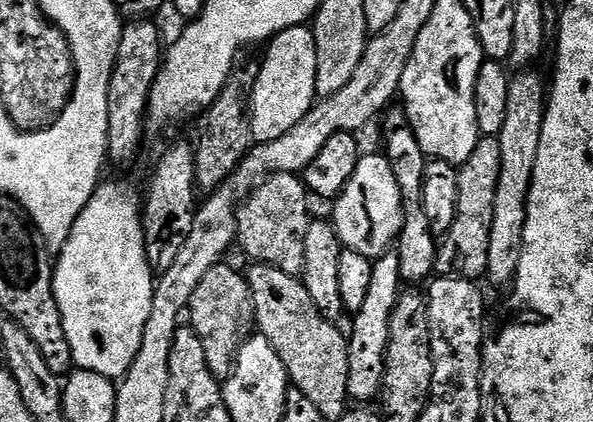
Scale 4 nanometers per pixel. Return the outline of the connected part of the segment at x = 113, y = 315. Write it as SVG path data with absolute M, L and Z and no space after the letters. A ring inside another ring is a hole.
M103 181L88 200L84 212L74 221L68 240L63 242L54 267L54 295L64 320L64 332L72 348L74 366L91 370L111 380L120 380L132 368L144 328L152 316L156 274L146 255L146 237L142 231L144 202L126 182Z

